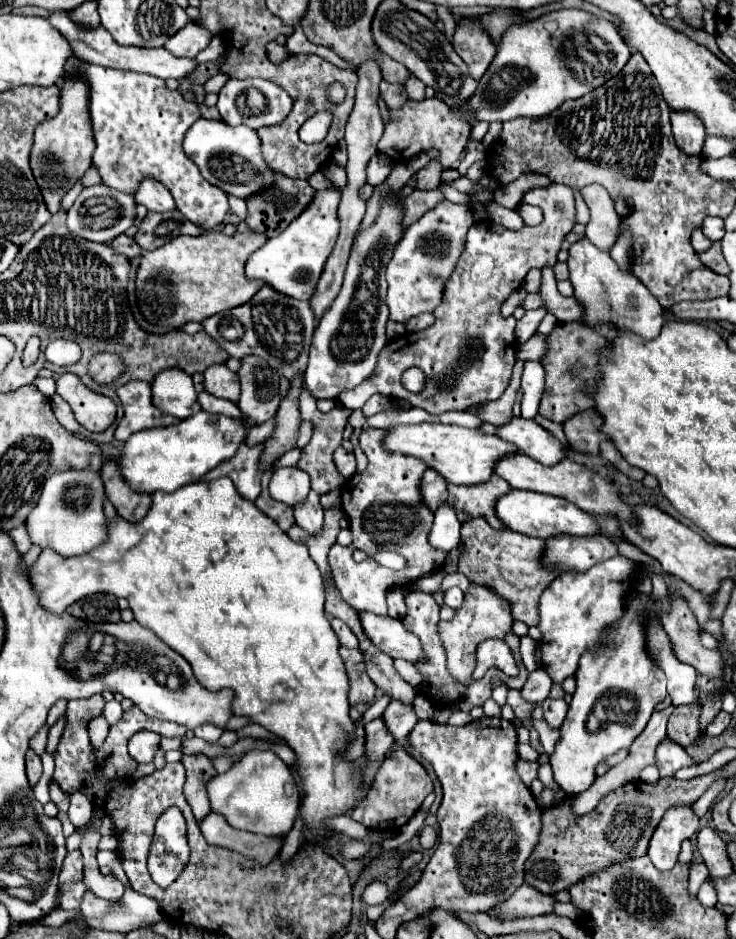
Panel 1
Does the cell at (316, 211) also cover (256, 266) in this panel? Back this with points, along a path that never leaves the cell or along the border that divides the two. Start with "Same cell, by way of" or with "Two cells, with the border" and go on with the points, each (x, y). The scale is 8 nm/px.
Same cell, by way of (287, 238)

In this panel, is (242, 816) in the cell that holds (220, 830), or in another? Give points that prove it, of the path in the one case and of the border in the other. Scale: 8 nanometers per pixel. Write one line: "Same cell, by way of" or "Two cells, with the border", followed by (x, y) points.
Two cells, with the border (212, 811), (216, 812), (217, 814), (223, 815), (224, 819), (233, 828), (238, 828), (239, 830), (265, 835), (268, 837), (283, 838)

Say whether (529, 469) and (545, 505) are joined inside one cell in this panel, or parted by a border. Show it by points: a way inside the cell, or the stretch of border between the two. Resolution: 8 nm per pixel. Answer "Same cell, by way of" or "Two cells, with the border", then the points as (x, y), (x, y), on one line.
Two cells, with the border (511, 488), (535, 491), (541, 494), (564, 498), (575, 504), (576, 507), (581, 508), (581, 510), (590, 513)

